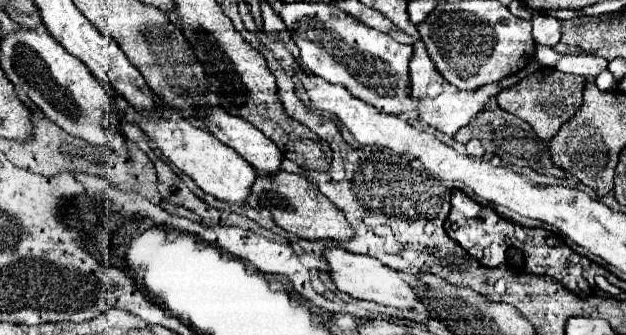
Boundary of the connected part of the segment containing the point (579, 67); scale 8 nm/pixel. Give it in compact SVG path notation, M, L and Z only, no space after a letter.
M563 55L557 61L557 69L575 75L599 75L607 67L607 61L595 55Z

